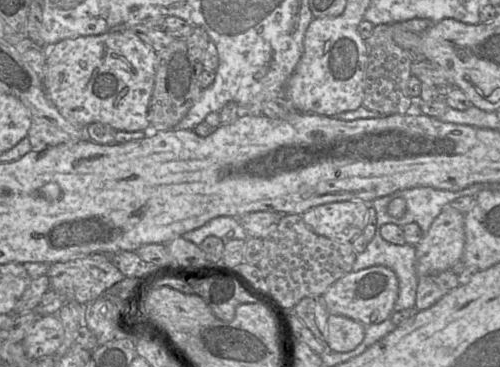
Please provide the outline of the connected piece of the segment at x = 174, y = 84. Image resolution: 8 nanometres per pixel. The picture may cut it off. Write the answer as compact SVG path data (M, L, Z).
M194 26L187 38L177 38L164 50L157 53L157 71L154 88L148 107L148 120L152 131L166 131L175 128L199 98L202 88L199 76L203 70L201 48L206 42L213 42L200 26Z

